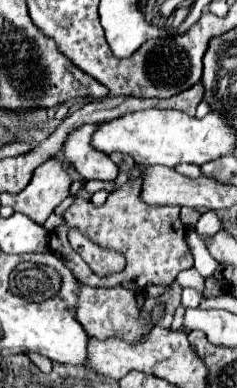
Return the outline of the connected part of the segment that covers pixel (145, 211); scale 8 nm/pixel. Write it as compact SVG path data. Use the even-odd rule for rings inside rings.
M132 178L116 192L102 206L94 206L90 200L76 196L72 206L62 214L64 224L50 232L50 250L74 272L76 278L88 286L126 286L134 290L144 290L148 284L158 284L170 288L176 276L182 270L194 266L192 252L186 244L186 226L180 222L180 206L150 206L140 198L142 192L142 178ZM76 226L84 236L96 242L102 248L118 250L126 256L126 268L112 276L98 276L86 268L86 262L72 250L68 244L68 230Z

